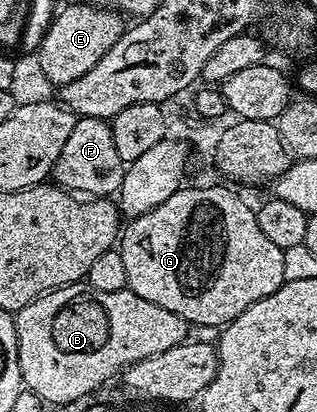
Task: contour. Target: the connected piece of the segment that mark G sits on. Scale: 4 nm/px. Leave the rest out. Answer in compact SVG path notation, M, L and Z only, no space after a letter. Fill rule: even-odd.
M228 185L189 186L179 189L171 200L163 200L159 208L132 219L119 238L123 264L127 268L128 289L143 300L183 316L183 320L197 326L224 328L235 316L247 312L251 304L271 296L285 283L283 256L280 250L259 228L256 209L248 206Z

